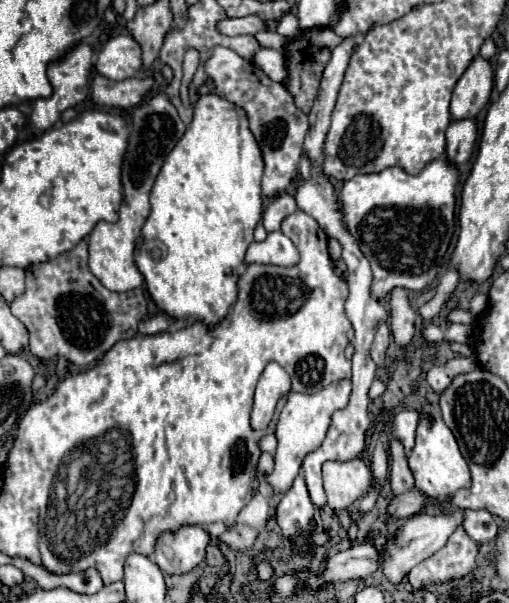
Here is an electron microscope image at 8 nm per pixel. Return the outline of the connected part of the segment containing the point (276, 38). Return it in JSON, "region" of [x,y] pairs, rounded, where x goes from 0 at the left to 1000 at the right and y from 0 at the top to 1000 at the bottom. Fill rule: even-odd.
{"region":[[[507,53],[503,66],[511,70],[515,80],[534,80],[534,83],[546,83],[554,90],[558,90],[558,83],[566,76],[566,66],[558,60],[550,60],[546,53]]]}

